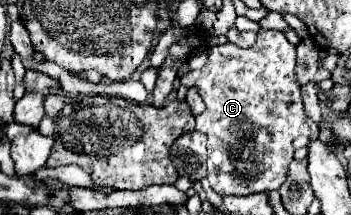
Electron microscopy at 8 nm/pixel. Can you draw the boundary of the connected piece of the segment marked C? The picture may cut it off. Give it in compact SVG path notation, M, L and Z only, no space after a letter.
M260 30L250 48L240 48L230 42L208 50L208 62L200 70L192 70L180 78L186 88L196 88L206 110L196 116L196 130L208 138L208 182L220 196L246 196L264 190L278 190L288 174L294 158L292 142L298 136L318 136L318 124L304 112L300 84L296 82L296 48L278 30Z

